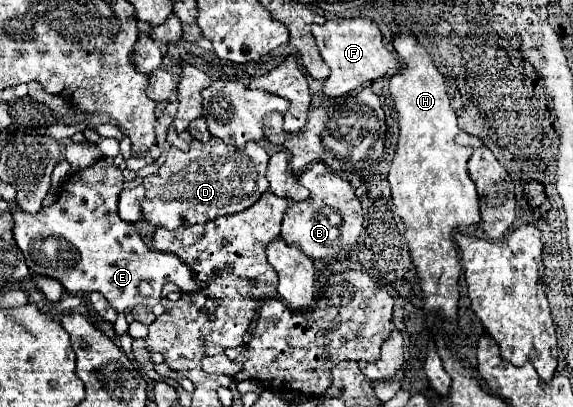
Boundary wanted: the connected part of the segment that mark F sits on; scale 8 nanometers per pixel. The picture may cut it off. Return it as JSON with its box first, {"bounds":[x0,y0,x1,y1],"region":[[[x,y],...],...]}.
{"bounds":[311,19,400,97],"region":[[[331,19],[325,25],[313,25],[311,31],[323,61],[331,69],[331,75],[325,79],[323,87],[323,93],[327,97],[347,95],[365,83],[377,81],[387,73],[400,69],[397,55],[391,55],[383,43],[379,27],[369,19]]]}

